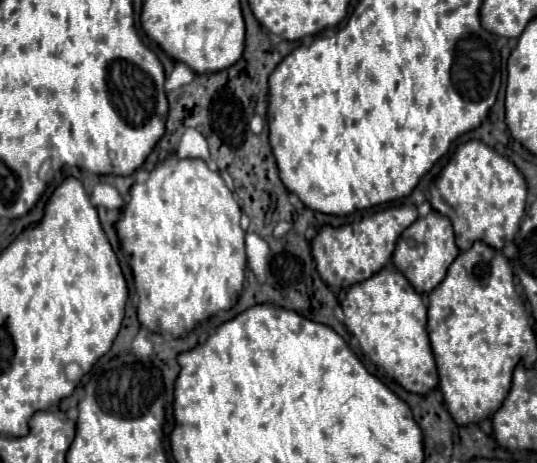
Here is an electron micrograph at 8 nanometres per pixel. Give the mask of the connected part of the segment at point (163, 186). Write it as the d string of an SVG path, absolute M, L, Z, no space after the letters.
M170 155L150 171L146 183L132 185L130 201L122 209L116 229L122 249L130 253L130 267L138 291L138 319L142 327L152 333L184 337L218 311L232 309L246 281L246 231L240 227L240 217L242 209L232 191L226 187L220 173L210 171L202 159L178 159L176 155Z

